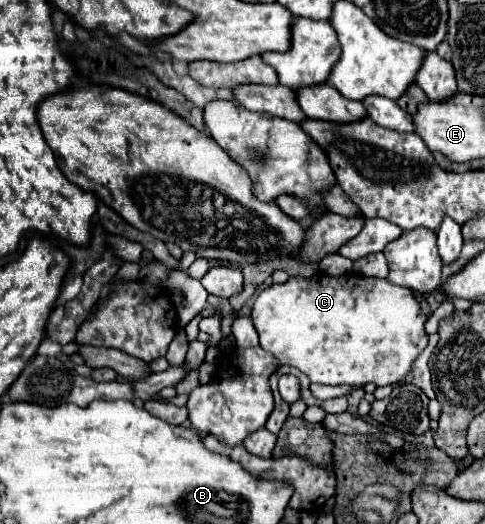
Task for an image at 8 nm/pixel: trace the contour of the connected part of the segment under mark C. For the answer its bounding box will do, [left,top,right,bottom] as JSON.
[252,274,428,386]

